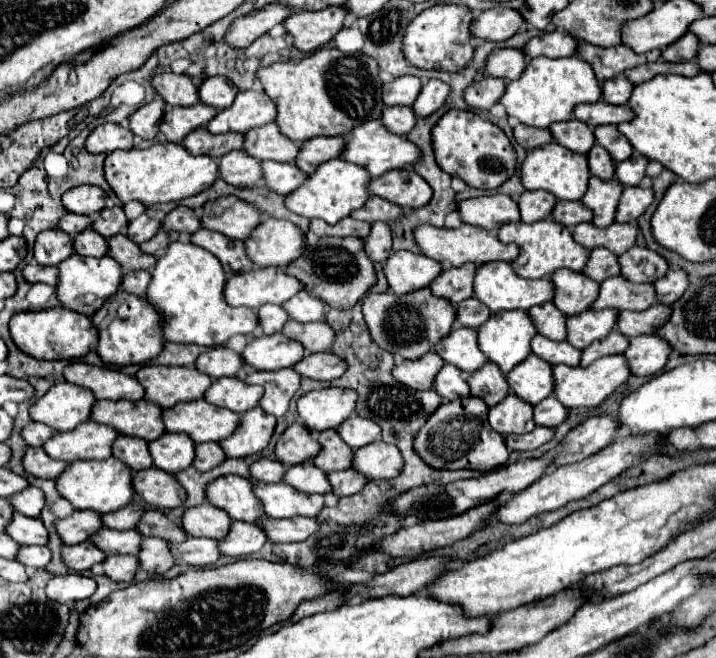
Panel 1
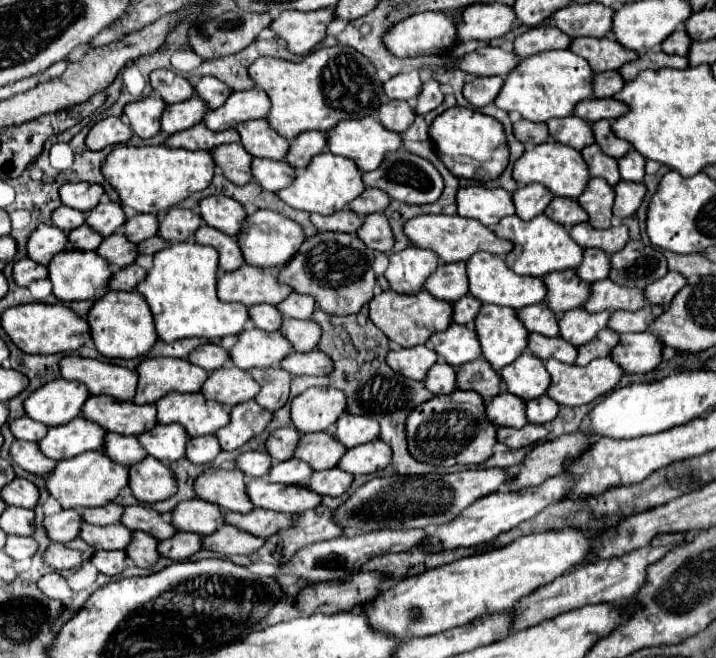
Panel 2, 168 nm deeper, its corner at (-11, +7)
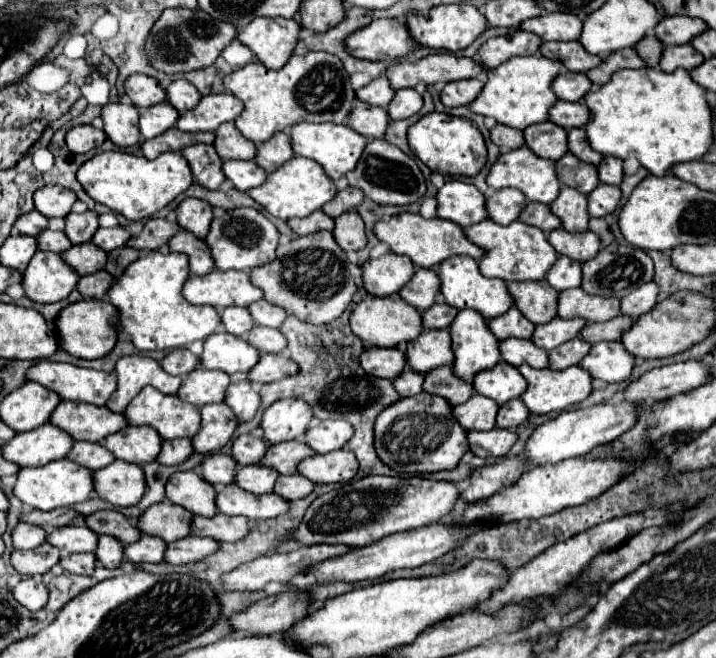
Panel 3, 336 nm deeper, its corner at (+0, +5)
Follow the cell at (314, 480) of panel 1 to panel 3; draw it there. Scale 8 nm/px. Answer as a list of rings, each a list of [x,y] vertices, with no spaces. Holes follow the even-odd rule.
[[[248,465],[248,467],[238,469],[234,483],[238,487],[242,487],[244,491],[250,491],[254,495],[262,495],[262,493],[272,491],[276,479],[278,479],[278,473],[274,469],[262,467],[262,465]]]

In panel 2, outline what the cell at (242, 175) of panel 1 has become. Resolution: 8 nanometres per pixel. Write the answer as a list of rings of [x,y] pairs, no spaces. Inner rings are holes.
[[[229,143],[229,145],[219,145],[211,151],[215,165],[223,169],[223,175],[233,181],[235,185],[245,185],[249,183],[251,177],[251,153],[243,149],[241,143]]]

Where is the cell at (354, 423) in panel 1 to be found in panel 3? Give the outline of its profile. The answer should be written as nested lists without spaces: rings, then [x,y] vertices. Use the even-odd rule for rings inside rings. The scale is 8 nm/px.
[[[346,421],[312,423],[304,433],[304,443],[316,453],[330,453],[342,449],[352,437],[352,427]]]

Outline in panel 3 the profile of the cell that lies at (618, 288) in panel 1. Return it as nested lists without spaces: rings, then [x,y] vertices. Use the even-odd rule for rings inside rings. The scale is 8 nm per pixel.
[[[580,287],[558,295],[558,317],[582,317],[586,321],[608,321],[620,315],[620,299],[604,299],[584,293]]]

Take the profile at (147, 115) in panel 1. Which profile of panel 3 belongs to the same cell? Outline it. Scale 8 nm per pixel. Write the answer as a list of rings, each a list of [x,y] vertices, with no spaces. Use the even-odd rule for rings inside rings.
[[[108,103],[100,113],[104,121],[104,133],[118,147],[130,147],[140,141],[138,133],[138,109],[134,105]]]

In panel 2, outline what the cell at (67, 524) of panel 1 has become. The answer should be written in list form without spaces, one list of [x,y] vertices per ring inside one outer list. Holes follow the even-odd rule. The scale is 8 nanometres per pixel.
[[[69,509],[69,511],[61,511],[57,515],[45,517],[47,535],[53,541],[67,543],[67,541],[79,537],[79,529],[81,527],[83,527],[83,519],[79,517],[79,511],[77,509]]]

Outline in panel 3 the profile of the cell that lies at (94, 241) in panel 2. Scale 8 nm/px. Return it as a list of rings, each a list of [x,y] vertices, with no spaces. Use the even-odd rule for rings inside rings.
[[[44,229],[38,237],[38,249],[40,251],[54,251],[54,253],[60,253],[60,251],[66,251],[68,247],[72,247],[72,243],[68,241],[68,237],[62,233],[62,231],[50,231],[50,229]]]

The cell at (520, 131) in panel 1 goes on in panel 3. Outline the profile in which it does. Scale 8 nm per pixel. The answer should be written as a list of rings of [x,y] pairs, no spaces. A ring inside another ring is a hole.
[[[496,125],[492,131],[490,131],[490,139],[494,145],[502,147],[504,151],[508,149],[518,149],[524,145],[524,135],[522,131],[518,129],[512,129],[512,127],[504,127],[504,125]]]

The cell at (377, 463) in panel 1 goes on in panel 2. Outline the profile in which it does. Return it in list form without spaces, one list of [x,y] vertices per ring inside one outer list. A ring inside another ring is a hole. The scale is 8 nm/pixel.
[[[375,439],[355,449],[349,449],[339,461],[339,467],[353,475],[359,475],[359,473],[369,475],[385,469],[389,463],[391,463],[391,445]]]

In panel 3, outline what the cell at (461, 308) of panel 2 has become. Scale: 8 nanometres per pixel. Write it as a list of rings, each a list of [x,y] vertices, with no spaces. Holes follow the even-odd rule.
[[[436,303],[430,309],[422,311],[422,325],[426,329],[446,329],[456,313],[458,311],[454,311],[454,307],[448,307],[446,303]]]

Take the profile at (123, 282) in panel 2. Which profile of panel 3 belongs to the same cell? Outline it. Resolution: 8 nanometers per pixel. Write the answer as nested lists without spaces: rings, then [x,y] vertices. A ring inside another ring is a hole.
[[[96,271],[88,277],[80,277],[76,289],[92,299],[100,299],[106,295],[106,291],[110,289],[110,285],[114,283],[114,277],[108,271]]]

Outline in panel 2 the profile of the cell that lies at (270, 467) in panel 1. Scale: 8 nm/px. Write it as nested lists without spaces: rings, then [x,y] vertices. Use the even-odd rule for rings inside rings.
[[[249,451],[237,457],[237,467],[247,475],[247,477],[267,477],[271,471],[271,455],[261,453],[261,451]]]

